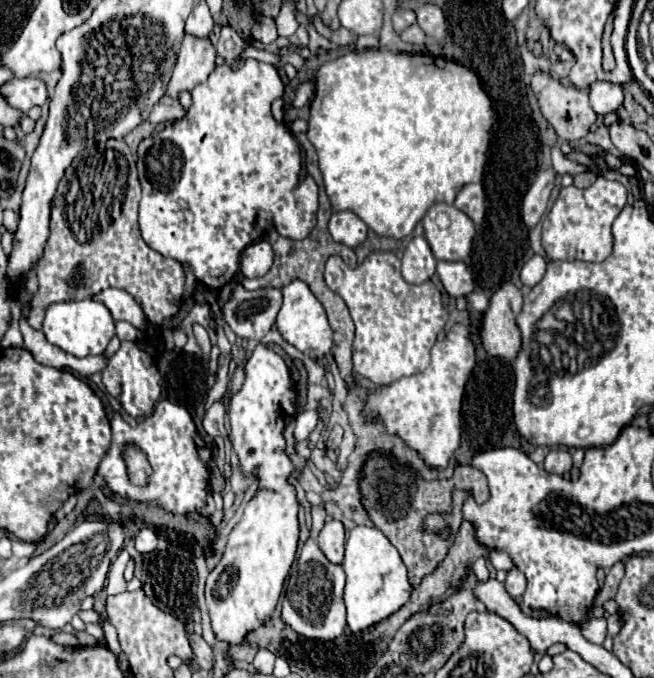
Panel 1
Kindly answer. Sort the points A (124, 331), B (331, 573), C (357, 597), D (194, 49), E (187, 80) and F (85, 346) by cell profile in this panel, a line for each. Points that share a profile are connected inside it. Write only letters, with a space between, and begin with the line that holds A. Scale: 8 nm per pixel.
A
B
C
D E
F

